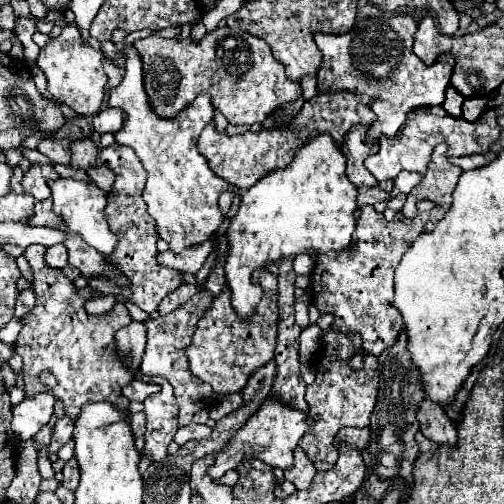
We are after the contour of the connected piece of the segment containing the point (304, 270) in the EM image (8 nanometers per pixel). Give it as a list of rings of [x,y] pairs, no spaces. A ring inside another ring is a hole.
[[[298,254],[296,256],[296,260],[294,260],[294,272],[296,274],[302,274],[302,276],[310,274],[312,268],[314,268],[314,262],[312,262],[312,258],[308,254]]]

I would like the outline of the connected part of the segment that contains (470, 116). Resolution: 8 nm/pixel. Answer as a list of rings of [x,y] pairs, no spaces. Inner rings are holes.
[[[466,98],[462,104],[462,118],[474,122],[486,110],[486,98]]]

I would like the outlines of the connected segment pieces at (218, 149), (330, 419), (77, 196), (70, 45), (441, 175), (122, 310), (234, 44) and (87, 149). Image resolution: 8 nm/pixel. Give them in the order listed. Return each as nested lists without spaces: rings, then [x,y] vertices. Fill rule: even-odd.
[[[318,92],[314,98],[306,100],[302,110],[294,114],[288,124],[278,124],[274,128],[260,128],[258,132],[244,132],[238,136],[228,136],[226,132],[218,132],[214,122],[210,122],[200,138],[198,138],[198,150],[202,156],[206,156],[210,170],[226,180],[228,184],[248,190],[254,186],[266,172],[288,166],[288,162],[294,158],[294,152],[298,146],[306,144],[314,134],[328,132],[332,138],[340,144],[344,140],[344,134],[354,126],[354,124],[374,124],[374,112],[370,108],[372,98],[370,96],[360,96],[354,92]]]
[[[322,314],[318,318],[318,326],[322,328],[322,350],[320,354],[332,354],[322,358],[322,368],[316,372],[316,380],[306,386],[306,402],[310,406],[308,414],[314,420],[314,426],[306,430],[306,434],[300,440],[300,448],[306,452],[306,456],[316,462],[328,462],[334,464],[338,454],[334,454],[332,440],[336,432],[344,426],[368,426],[370,424],[370,414],[376,406],[376,396],[378,396],[378,380],[370,378],[366,370],[352,370],[350,360],[352,356],[360,350],[362,338],[358,334],[342,334],[332,328],[332,314]],[[334,340],[344,340],[344,342],[334,342]],[[336,356],[336,360],[332,360]]]
[[[56,178],[56,180],[50,180],[48,186],[52,190],[54,212],[68,226],[66,232],[80,234],[86,244],[94,246],[98,252],[108,256],[118,242],[118,236],[110,230],[108,222],[106,222],[106,216],[104,216],[104,208],[108,204],[108,192],[98,188],[94,182],[84,182],[84,180],[74,180],[74,178]]]
[[[68,26],[62,30],[62,34],[58,38],[52,38],[52,42],[48,42],[40,50],[36,64],[46,74],[48,90],[56,100],[68,104],[74,112],[78,112],[82,116],[94,116],[100,112],[100,106],[104,100],[104,90],[108,84],[108,76],[102,68],[102,60],[104,60],[102,50],[90,48],[80,38],[78,28]]]
[[[436,148],[432,152],[432,162],[426,174],[422,176],[418,186],[414,186],[414,190],[408,194],[408,200],[406,200],[408,204],[402,212],[406,216],[412,216],[414,204],[418,200],[432,200],[440,210],[448,210],[452,204],[452,192],[454,192],[454,186],[460,174],[462,174],[462,168],[450,164],[442,156],[440,148]]]
[[[30,246],[24,250],[24,258],[30,262],[34,270],[34,294],[36,306],[22,318],[22,332],[18,342],[14,344],[14,352],[18,352],[24,360],[24,392],[26,396],[34,396],[40,392],[50,392],[54,398],[64,402],[66,416],[78,418],[80,408],[86,402],[100,402],[106,400],[120,408],[128,408],[128,400],[122,396],[122,386],[132,380],[132,374],[126,366],[120,366],[116,356],[116,332],[132,322],[126,306],[116,304],[104,316],[88,316],[84,312],[84,302],[94,298],[94,290],[86,286],[84,290],[76,292],[74,282],[64,276],[62,270],[50,268],[44,260],[46,246]],[[40,372],[52,372],[58,380],[56,388],[48,388],[40,384]]]
[[[220,26],[206,32],[202,40],[168,40],[150,36],[134,42],[144,62],[144,88],[150,104],[158,116],[170,118],[184,110],[196,94],[210,94],[214,108],[218,108],[230,124],[264,122],[264,118],[278,106],[294,102],[300,94],[300,82],[286,76],[284,66],[274,60],[270,46],[240,28]]]
[[[92,138],[74,140],[74,142],[72,142],[72,160],[70,160],[70,164],[72,164],[74,168],[86,170],[86,168],[94,166],[96,156],[98,156],[98,146],[94,144]]]

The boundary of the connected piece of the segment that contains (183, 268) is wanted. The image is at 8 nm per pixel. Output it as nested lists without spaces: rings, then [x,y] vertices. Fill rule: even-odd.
[[[216,234],[210,236],[202,244],[194,244],[190,248],[186,248],[180,254],[174,254],[172,250],[166,250],[166,252],[158,254],[158,262],[162,262],[162,266],[170,266],[170,268],[174,268],[178,272],[196,274],[202,268],[202,264],[208,258],[208,254],[214,250],[214,242],[216,242]]]

